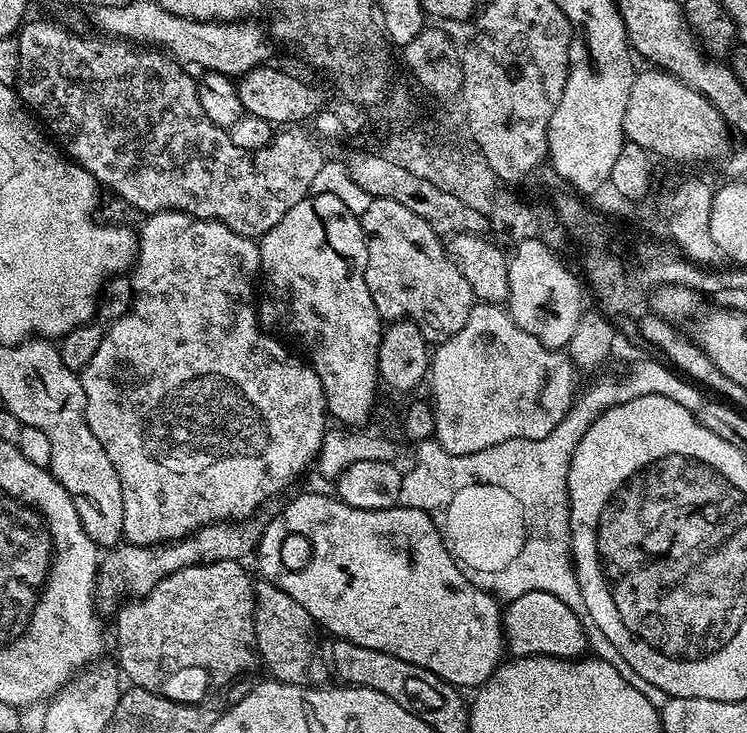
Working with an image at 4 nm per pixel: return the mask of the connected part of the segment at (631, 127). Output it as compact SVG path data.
M644 70L637 71L634 82L630 86L630 102L626 102L626 114L624 115L624 135L627 143L637 144L642 146L642 150L646 150L653 157L659 158L661 156L664 160L716 160L728 148L728 135L730 129L727 122L722 118L722 114L718 112L716 107L709 102L698 90L694 90L690 86L686 86L686 82L682 82L676 76L671 76L668 72L659 70L648 70L652 72L644 72Z

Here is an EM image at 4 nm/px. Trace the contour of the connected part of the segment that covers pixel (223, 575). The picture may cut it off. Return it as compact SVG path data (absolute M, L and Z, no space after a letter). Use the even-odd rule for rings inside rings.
M227 560L183 568L162 578L145 596L129 599L114 616L119 671L128 675L135 687L183 704L200 704L211 684L228 684L250 671L258 664L254 634L256 594L253 577L248 577L244 566L241 561Z

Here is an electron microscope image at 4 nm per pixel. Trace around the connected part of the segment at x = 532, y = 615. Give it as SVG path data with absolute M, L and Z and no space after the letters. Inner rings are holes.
M531 592L514 598L503 609L504 639L513 657L557 656L560 660L575 660L585 655L588 639L584 633L585 621L554 594Z

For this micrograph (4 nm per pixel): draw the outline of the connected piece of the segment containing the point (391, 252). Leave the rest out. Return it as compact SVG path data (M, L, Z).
M373 198L370 206L366 206L359 218L366 246L364 277L381 321L411 320L424 329L425 337L436 336L437 341L449 340L454 334L458 334L458 330L462 330L462 326L466 324L466 318L470 318L474 297L470 282L466 282L462 270L448 255L440 233L434 231L426 222L422 222L418 214L406 210L406 206L399 202L390 202L390 198Z

